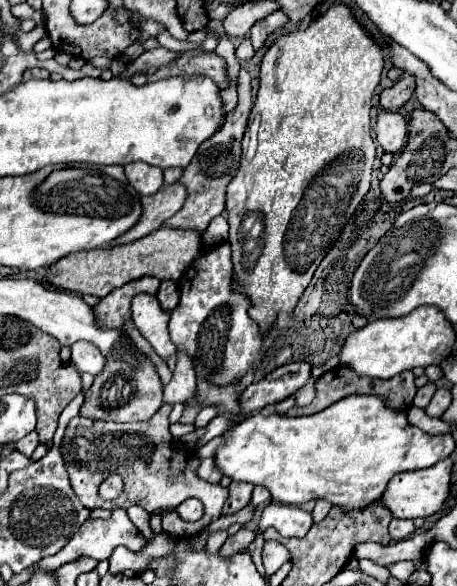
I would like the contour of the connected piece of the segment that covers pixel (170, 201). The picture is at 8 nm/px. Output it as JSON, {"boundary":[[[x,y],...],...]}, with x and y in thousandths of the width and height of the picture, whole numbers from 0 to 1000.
{"boundary":[[[389,311],[376,317],[354,317],[333,334],[306,334],[306,348],[311,348],[306,375],[263,406],[245,410],[245,420],[298,413],[324,403],[328,396],[346,392],[368,372],[376,372],[403,352],[403,341],[407,341],[407,321],[394,317]]]}

